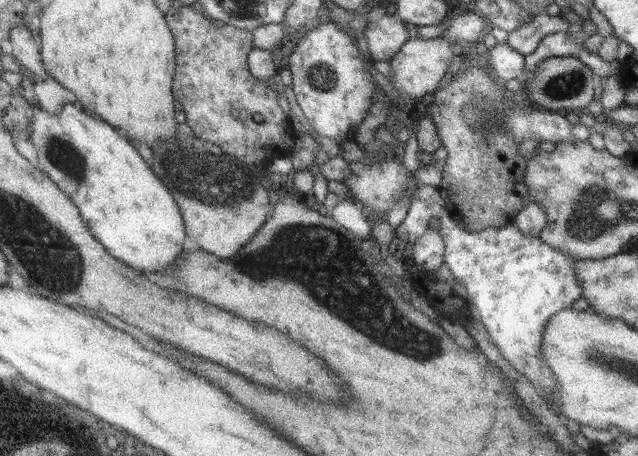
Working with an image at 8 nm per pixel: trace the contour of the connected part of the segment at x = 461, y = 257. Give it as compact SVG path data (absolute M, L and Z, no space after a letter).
M418 185L413 192L411 203L405 209L403 221L394 229L395 237L406 242L414 242L421 236L424 230L424 222L428 217L434 216L439 220L439 235L444 243L443 262L449 268L451 275L466 289L476 316L485 327L491 342L497 346L499 353L525 378L533 383L537 391L553 385L553 375L549 367L545 365L539 348L541 348L541 336L545 328L546 320L551 320L553 314L561 309L569 308L570 305L579 299L581 288L577 285L577 276L573 272L574 259L567 256L565 252L555 249L545 242L539 240L538 236L523 234L515 224L507 224L496 228L487 228L467 232L461 228L458 221L451 218L447 213L445 202L436 187L431 185Z

